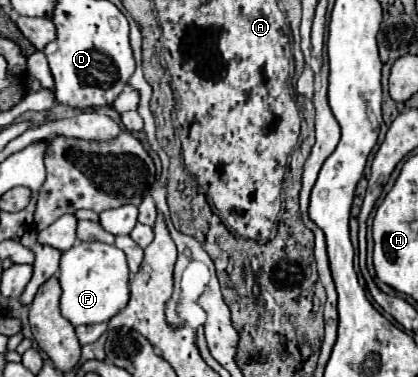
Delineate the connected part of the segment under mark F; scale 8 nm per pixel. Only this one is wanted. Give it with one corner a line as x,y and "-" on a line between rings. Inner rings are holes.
77,242
73,248
63,252
63,256
61,256
61,270
59,270
59,282
61,282
61,288
63,288
63,294
61,294
61,314
73,326
107,322
129,300
129,268
127,268
127,260
125,260
125,254
117,246
111,246
111,244

